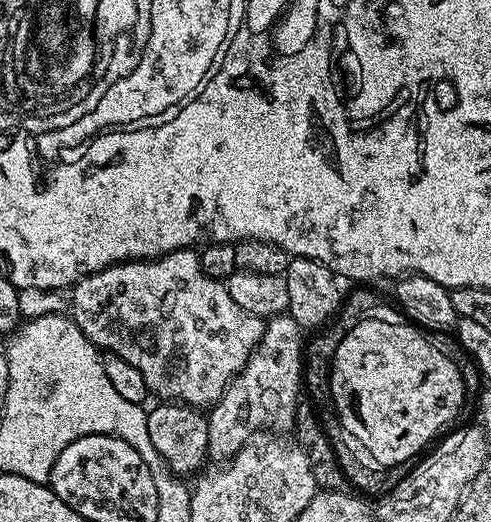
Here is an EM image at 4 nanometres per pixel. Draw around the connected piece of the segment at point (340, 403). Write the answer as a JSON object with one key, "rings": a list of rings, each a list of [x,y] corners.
{"rings":[[[362,321],[355,325],[355,329],[343,337],[333,358],[329,384],[333,394],[333,410],[337,412],[345,431],[361,444],[372,462],[390,467],[408,459],[416,460],[450,426],[448,423],[460,413],[465,403],[465,379],[456,361],[444,355],[431,340],[425,339],[429,337],[424,330],[411,329],[405,321],[369,322]]]}

